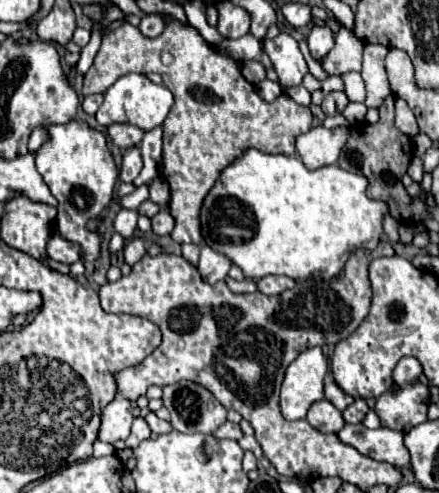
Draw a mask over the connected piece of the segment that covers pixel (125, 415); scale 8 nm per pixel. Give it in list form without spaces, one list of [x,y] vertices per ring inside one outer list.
[[[116,395],[114,401],[106,405],[102,411],[102,427],[100,427],[100,441],[114,443],[114,441],[124,441],[130,435],[130,425],[132,425],[132,411],[130,411],[130,401],[124,399],[122,395]]]

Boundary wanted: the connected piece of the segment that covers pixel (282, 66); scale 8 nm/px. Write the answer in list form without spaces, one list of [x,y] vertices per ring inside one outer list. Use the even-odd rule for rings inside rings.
[[[280,33],[278,37],[264,39],[262,43],[280,77],[280,85],[300,85],[302,77],[308,73],[308,65],[298,41],[288,33]]]

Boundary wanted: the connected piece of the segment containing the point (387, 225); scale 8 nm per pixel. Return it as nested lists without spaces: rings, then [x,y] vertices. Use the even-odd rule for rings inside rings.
[[[390,215],[384,217],[384,233],[392,243],[398,243],[398,225],[400,223],[394,217],[390,217]]]

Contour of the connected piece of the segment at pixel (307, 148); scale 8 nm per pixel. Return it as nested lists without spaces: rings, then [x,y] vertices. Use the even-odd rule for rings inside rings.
[[[312,127],[308,133],[296,139],[296,151],[308,169],[320,169],[338,161],[342,147],[346,145],[348,127]]]

